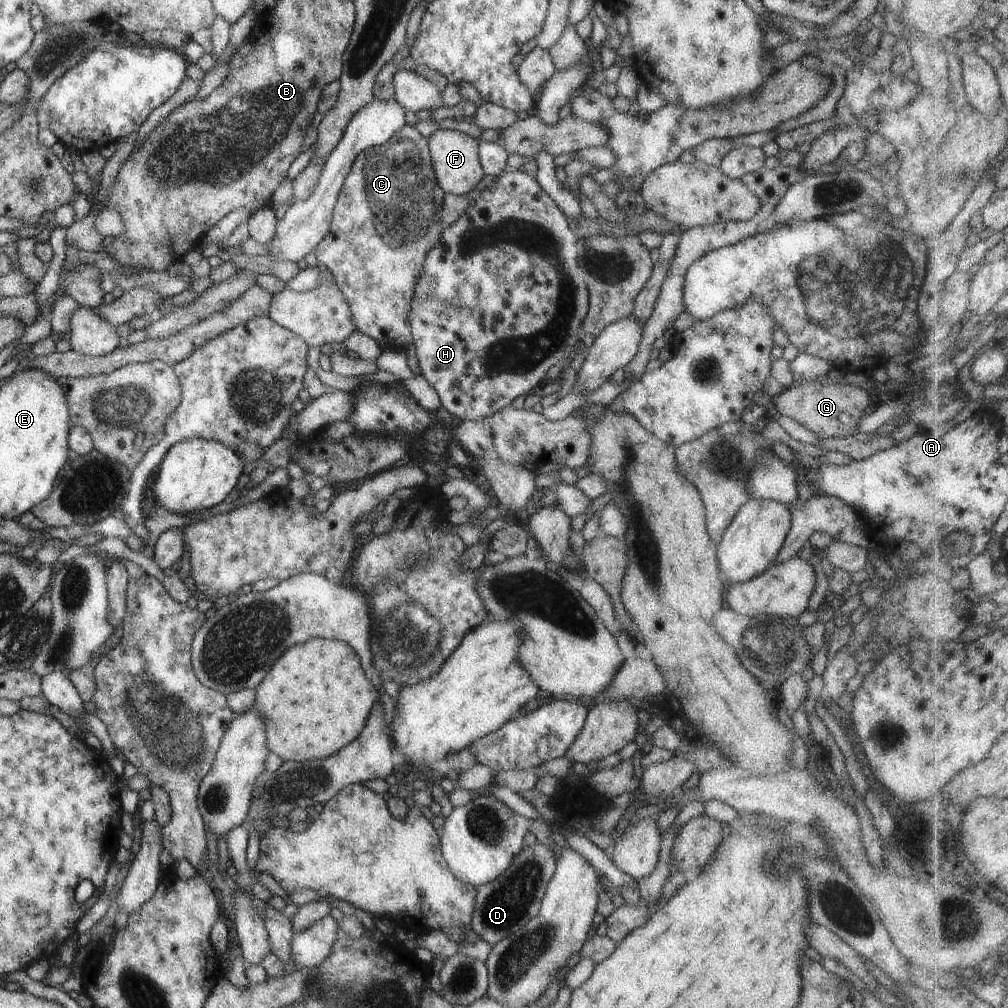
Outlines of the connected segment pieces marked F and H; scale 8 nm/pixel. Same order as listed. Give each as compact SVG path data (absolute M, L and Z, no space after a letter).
M436 130L429 137L429 152L440 189L452 195L467 195L482 180L485 173L479 162L479 142L462 132Z
M508 167L486 188L480 198L472 201L467 212L450 224L429 249L414 288L411 304L407 309L414 349L421 376L436 390L442 406L462 420L479 420L493 416L509 406L516 398L536 388L552 366L567 363L581 339L581 325L589 310L589 289L579 266L580 238L573 232L568 218L554 200L540 187L537 179L522 170Z

